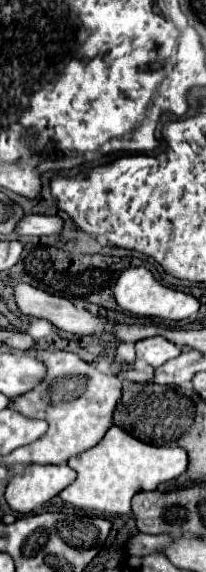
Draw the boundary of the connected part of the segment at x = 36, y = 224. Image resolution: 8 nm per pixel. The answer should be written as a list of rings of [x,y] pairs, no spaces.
[[[27,215],[19,225],[19,235],[59,235],[63,219],[59,215]]]

